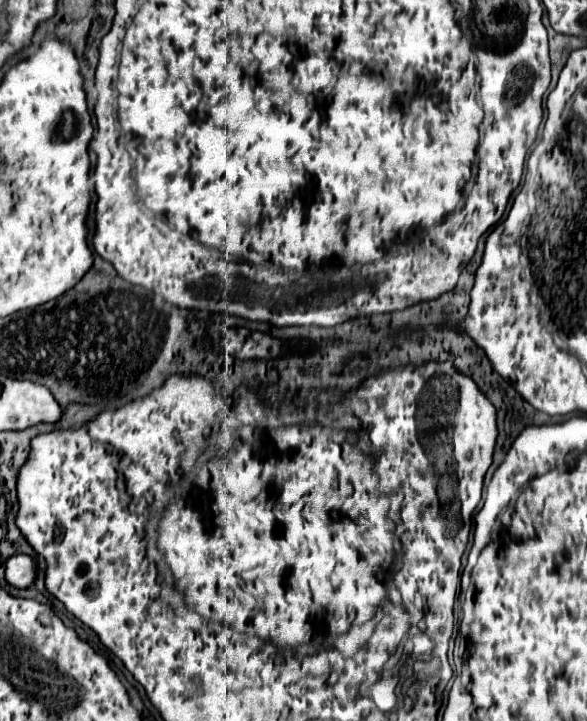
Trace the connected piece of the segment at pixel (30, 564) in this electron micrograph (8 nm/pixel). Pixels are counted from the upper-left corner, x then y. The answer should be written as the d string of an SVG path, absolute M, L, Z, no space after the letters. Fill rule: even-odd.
M16 554L6 560L6 580L16 588L28 588L36 582L38 564L28 554Z

